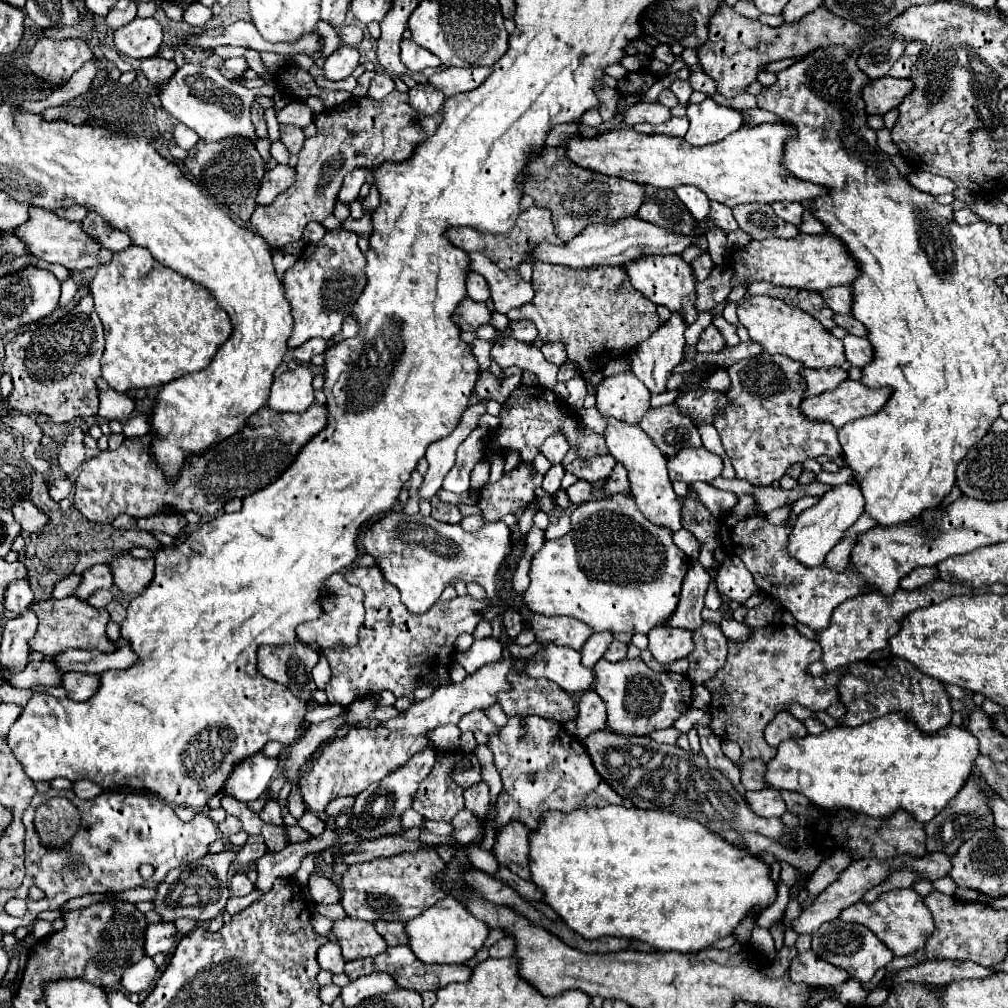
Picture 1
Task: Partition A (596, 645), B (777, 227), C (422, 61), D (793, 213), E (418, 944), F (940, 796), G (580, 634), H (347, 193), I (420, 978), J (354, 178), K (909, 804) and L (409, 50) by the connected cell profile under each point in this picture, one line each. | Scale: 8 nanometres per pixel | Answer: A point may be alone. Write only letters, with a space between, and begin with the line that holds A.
A
B
C L
D
E
F K
G
H J
I

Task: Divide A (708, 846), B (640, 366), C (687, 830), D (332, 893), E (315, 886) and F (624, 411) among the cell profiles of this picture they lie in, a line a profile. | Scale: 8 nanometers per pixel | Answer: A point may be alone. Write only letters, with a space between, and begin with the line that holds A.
A C
B
D E
F

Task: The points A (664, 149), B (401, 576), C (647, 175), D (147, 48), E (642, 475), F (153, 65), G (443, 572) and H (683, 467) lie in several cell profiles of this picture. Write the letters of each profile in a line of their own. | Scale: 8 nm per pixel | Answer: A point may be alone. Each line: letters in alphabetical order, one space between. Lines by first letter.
A C
B G
D
E
F
H

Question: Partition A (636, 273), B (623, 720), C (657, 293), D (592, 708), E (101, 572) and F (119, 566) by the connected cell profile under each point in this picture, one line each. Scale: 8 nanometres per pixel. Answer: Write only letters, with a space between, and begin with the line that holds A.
A C
B
D
E
F

